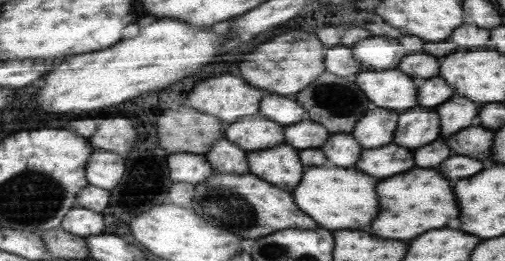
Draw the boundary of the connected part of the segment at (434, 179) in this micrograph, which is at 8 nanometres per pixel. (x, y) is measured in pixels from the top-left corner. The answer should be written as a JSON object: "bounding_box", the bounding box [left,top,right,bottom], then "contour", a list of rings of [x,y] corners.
{"bounding_box":[370,167,458,239],"contour":[[[414,167],[402,175],[380,181],[378,199],[382,201],[382,213],[374,217],[374,225],[370,225],[370,233],[378,237],[414,239],[428,229],[448,227],[448,223],[454,223],[458,227],[458,205],[450,183],[436,169]]]}

